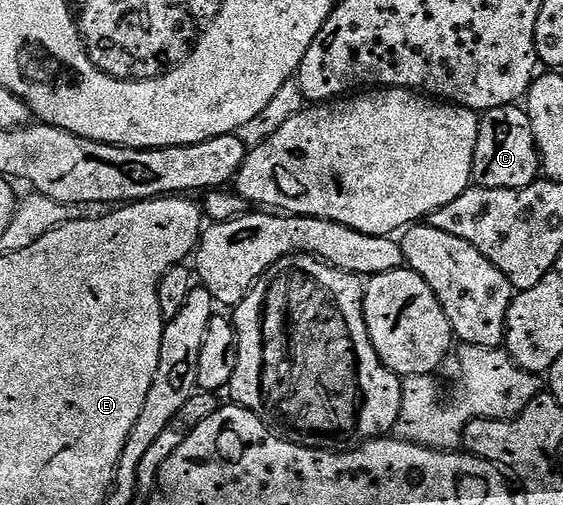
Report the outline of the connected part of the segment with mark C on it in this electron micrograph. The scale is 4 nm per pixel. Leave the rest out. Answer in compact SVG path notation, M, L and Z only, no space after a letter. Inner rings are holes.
M506 105L488 109L480 116L471 176L480 189L524 189L540 180L539 148L526 108Z

